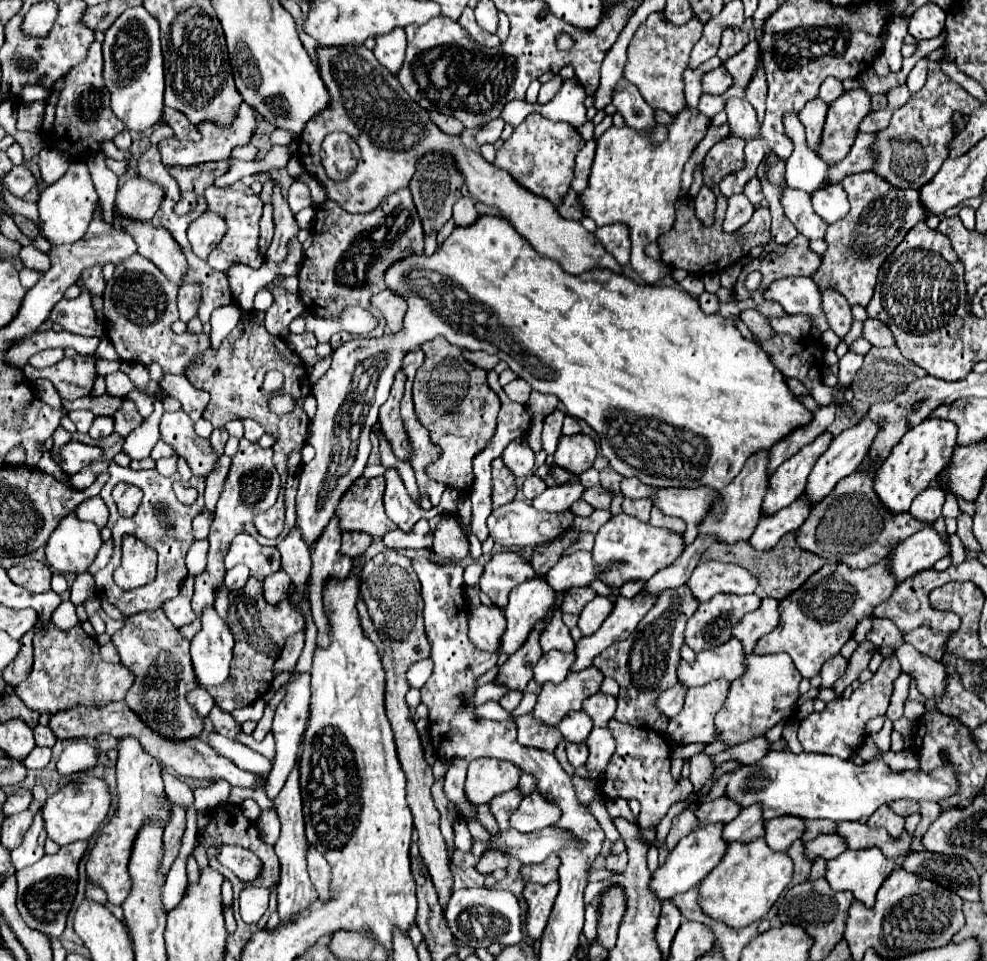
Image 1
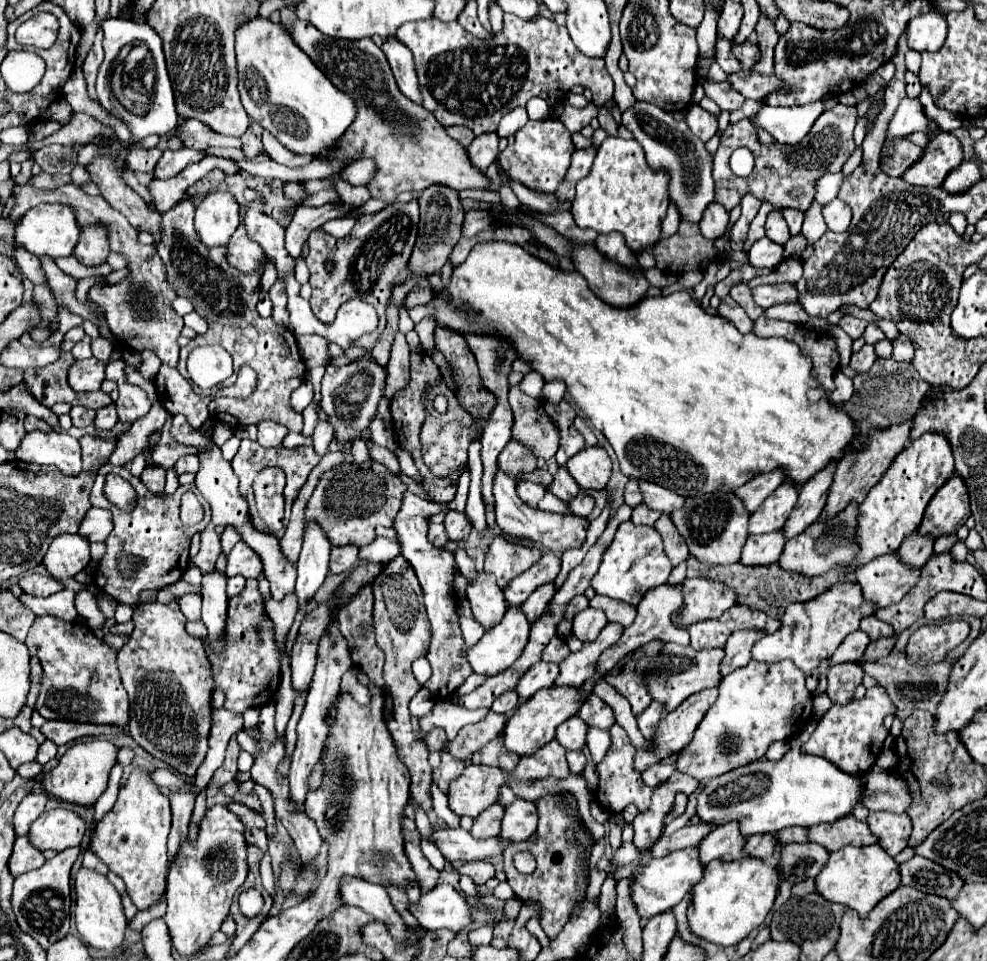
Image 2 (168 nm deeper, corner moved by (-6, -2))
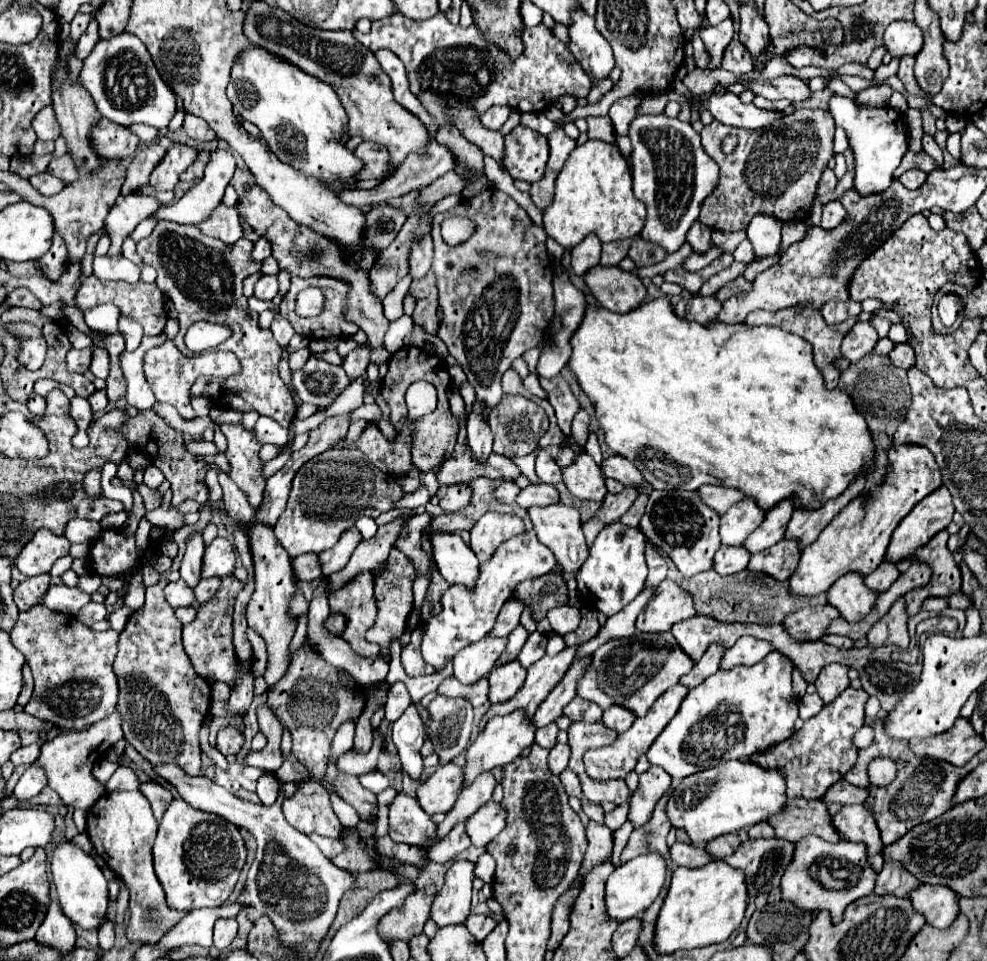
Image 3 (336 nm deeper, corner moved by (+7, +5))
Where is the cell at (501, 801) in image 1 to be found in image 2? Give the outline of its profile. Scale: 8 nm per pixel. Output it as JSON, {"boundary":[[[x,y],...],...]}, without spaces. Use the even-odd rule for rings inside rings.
{"boundary":[[[499,804],[489,806],[487,810],[483,810],[483,814],[479,814],[473,820],[473,826],[469,830],[471,836],[479,838],[479,840],[497,836],[501,830],[501,818],[503,818],[503,806],[499,806]]]}

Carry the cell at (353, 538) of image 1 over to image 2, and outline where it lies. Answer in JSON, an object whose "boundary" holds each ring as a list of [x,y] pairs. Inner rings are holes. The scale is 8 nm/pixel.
{"boundary":[[[341,546],[331,550],[331,560],[329,560],[329,572],[331,574],[341,574],[345,570],[351,570],[357,564],[357,546]]]}

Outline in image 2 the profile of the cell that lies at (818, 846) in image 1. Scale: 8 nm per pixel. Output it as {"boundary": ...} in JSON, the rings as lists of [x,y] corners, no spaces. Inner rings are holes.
{"boundary":[[[813,842],[785,844],[781,848],[781,862],[777,866],[779,878],[789,880],[791,884],[799,884],[807,878],[815,878],[819,870],[825,866],[827,858],[829,852]]]}

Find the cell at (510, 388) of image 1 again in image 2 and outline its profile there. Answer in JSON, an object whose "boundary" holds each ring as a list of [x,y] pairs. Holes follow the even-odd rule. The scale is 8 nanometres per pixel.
{"boundary":[[[517,386],[509,392],[509,404],[513,408],[513,438],[533,450],[535,456],[549,460],[559,448],[559,430],[553,419],[543,410],[539,400],[519,392]]]}

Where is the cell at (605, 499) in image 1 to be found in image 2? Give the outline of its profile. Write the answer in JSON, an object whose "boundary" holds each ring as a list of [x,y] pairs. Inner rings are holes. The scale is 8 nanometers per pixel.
{"boundary":[[[579,492],[577,498],[573,498],[571,502],[567,502],[567,508],[575,516],[587,516],[593,510],[593,498],[587,496],[585,492]]]}

